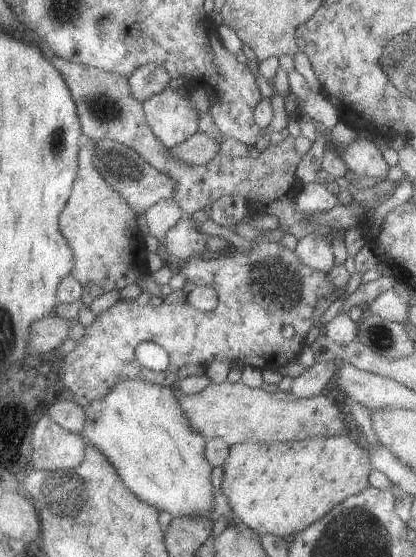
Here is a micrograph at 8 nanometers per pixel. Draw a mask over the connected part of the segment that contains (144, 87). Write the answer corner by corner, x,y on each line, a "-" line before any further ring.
159,63
142,66
132,74
130,81
134,93
145,103
153,96
165,92
173,80
168,68

